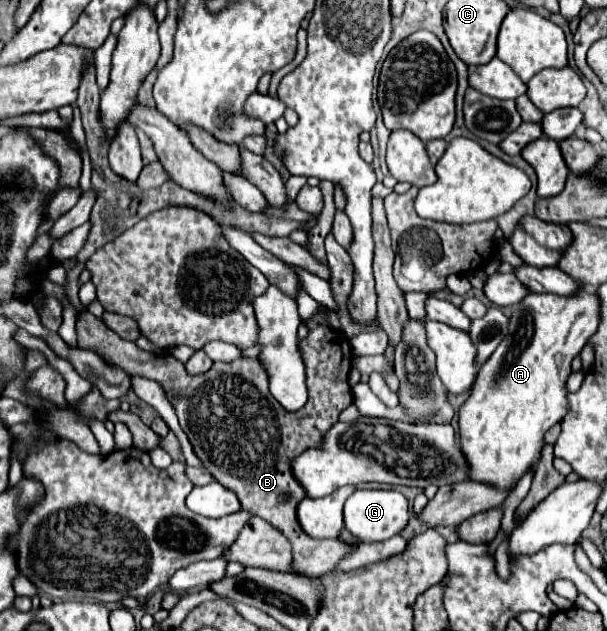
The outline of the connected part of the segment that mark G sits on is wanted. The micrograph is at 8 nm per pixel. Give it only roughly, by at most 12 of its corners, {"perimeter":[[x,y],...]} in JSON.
{"perimeter":[[356,490],[344,506],[358,542],[400,534],[410,518],[396,490]]}

